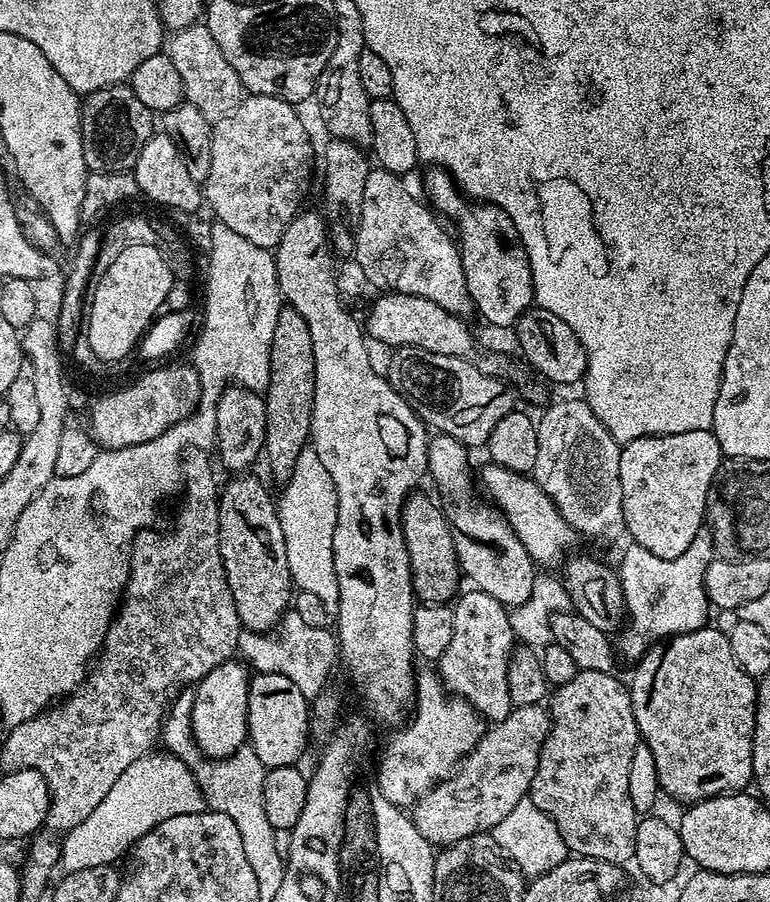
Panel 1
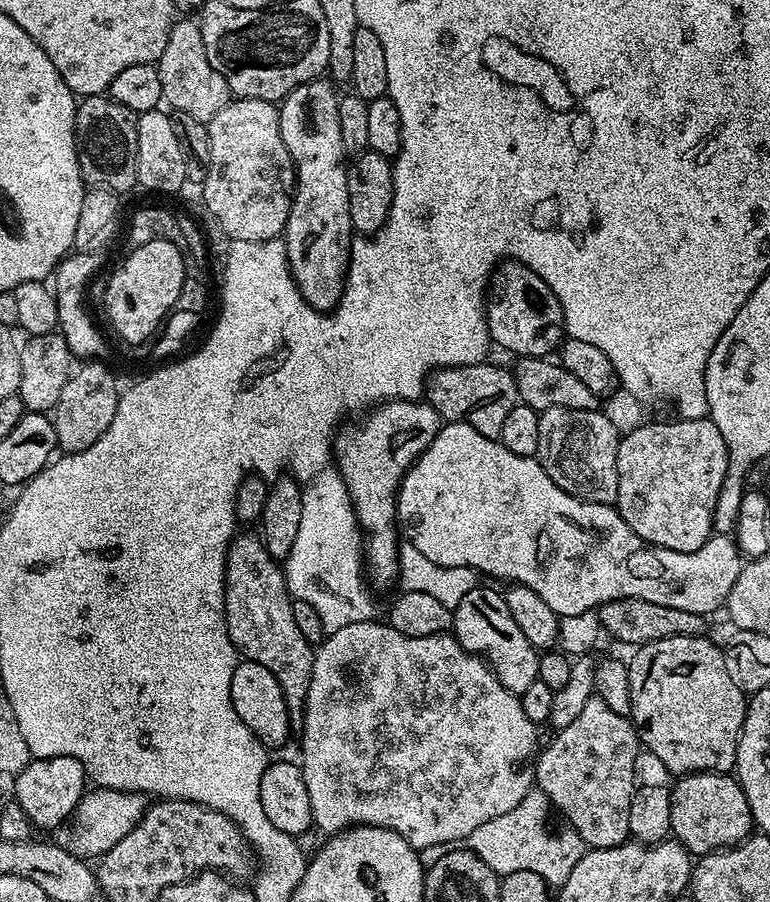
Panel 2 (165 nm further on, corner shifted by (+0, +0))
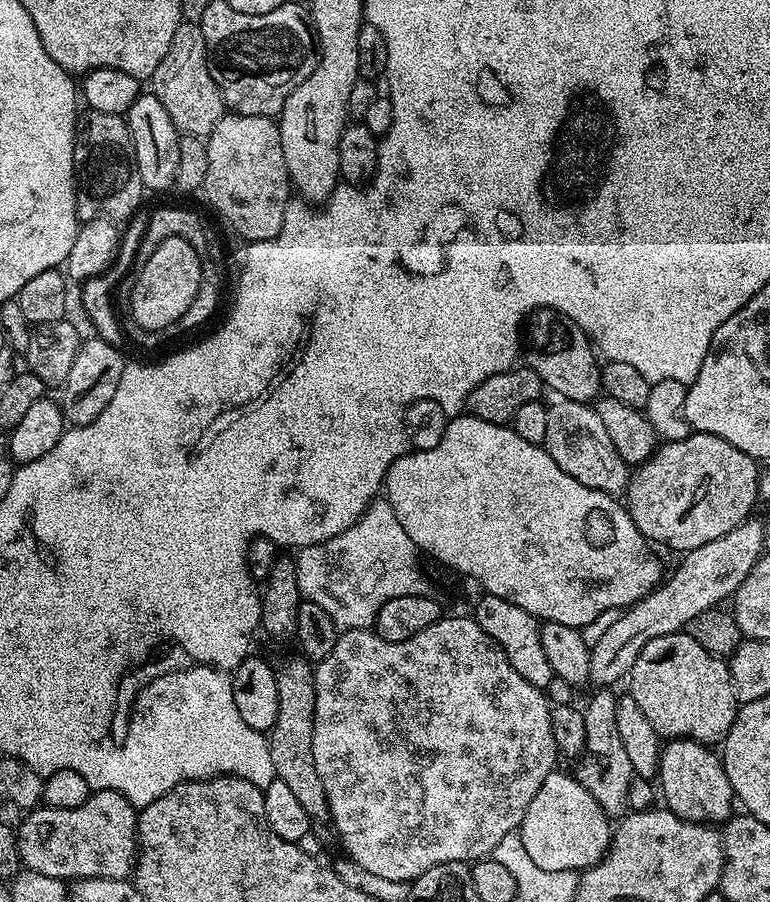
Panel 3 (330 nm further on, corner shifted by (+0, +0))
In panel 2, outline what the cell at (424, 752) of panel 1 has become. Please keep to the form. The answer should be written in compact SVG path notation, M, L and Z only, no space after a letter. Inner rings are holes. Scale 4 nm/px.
M373 618L366 622L353 622L351 626L342 626L342 630L327 633L315 649L314 674L310 678L310 690L304 703L304 726L299 733L298 757L306 790L310 793L313 825L327 834L342 832L361 824L368 824L372 828L389 828L406 838L410 847L417 850L438 843L456 844L467 841L478 826L513 810L527 792L534 788L534 757L538 752L537 725L526 718L526 710L522 710L520 698L506 690L502 682L498 682L488 661L465 650L455 636L445 634L430 638L406 638L406 634L398 634L398 630L394 630L386 622L380 621L379 624L378 621L379 619Z

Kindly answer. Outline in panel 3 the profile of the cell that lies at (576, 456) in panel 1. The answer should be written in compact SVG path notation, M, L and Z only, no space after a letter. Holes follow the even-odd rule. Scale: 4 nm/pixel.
M563 398L557 401L556 405L553 403L548 409L546 438L542 447L548 451L550 458L554 458L554 462L558 462L558 466L562 466L566 474L570 474L570 478L578 478L582 486L590 486L608 496L623 497L628 490L630 466L618 454L618 450L614 450L614 442L610 442L610 434L606 434L606 426L602 426L602 418L598 418L595 407L591 403L579 404Z

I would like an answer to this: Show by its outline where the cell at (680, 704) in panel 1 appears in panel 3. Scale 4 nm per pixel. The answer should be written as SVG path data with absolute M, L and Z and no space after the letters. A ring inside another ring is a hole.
M687 631L646 642L626 677L627 684L634 702L662 738L699 740L712 746L715 740L723 741L736 720L738 701L727 663L694 642Z

